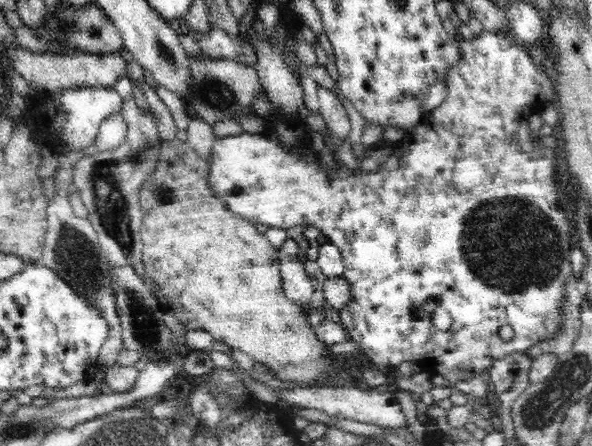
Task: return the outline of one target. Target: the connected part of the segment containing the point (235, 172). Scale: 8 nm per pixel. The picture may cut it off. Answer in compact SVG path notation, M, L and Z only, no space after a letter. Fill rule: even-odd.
M511 27L501 29L500 32L481 31L472 40L460 39L462 48L462 59L447 72L443 78L447 86L447 97L433 111L426 113L426 121L412 132L406 132L402 142L397 148L392 148L388 159L380 166L377 172L366 173L363 169L358 169L358 174L351 171L342 162L338 165L335 160L330 166L332 174L326 172L328 164L308 163L302 157L298 157L296 152L280 146L274 138L261 133L242 133L236 136L225 136L217 138L212 146L209 157L208 178L209 186L213 195L225 204L227 210L234 216L250 222L260 222L264 226L272 228L290 229L291 227L304 225L313 226L325 236L329 244L336 246L343 257L345 267L343 277L350 283L352 296L349 297L348 304L344 304L337 315L337 320L346 328L350 338L356 341L362 352L370 358L374 366L390 370L400 370L401 365L406 360L414 360L421 367L421 370L431 376L437 373L447 377L452 385L460 384L462 380L470 380L488 370L491 366L506 354L512 352L526 352L533 344L538 344L543 339L556 337L560 333L562 326L562 316L560 314L561 302L564 301L564 280L568 276L573 276L573 268L570 263L570 250L572 249L573 221L569 215L564 213L561 207L562 197L565 196L565 178L560 175L560 153L556 148L542 147L540 131L532 135L528 118L534 112L539 112L543 107L552 105L556 100L556 87L552 80L544 72L540 72L535 67L534 60L531 59L531 44L522 41L511 30ZM413 306L423 308L423 316L415 318L411 313ZM441 306L452 317L452 327L447 332L441 332L432 324L434 310ZM508 325L514 329L512 340L502 340L499 330L502 326Z

